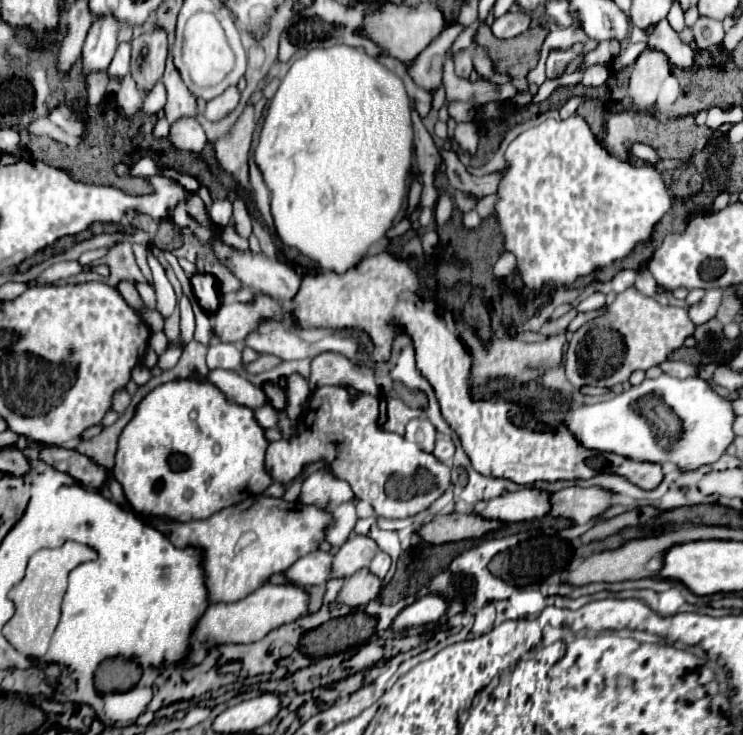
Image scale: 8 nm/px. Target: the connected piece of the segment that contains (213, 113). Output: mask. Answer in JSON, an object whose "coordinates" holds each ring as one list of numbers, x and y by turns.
{"coordinates":[[230,86,226,88,220,96,212,98,208,104,206,104,206,112,204,116,208,120,220,120,222,116,226,116,230,110,234,110,234,106,238,104,240,100,240,90,236,86]]}

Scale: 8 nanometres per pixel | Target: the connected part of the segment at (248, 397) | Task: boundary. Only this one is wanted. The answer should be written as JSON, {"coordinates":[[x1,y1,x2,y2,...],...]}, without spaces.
{"coordinates":[[214,368,214,370,208,372,206,380,212,386,216,386,224,394,224,398,228,402,234,402,234,404,240,404,240,406,248,406,252,410,266,404,266,396,264,396,262,388,250,384,248,380,244,380,236,372]]}

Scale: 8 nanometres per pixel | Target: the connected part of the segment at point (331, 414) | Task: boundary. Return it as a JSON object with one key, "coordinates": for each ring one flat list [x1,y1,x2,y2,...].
{"coordinates":[[342,386,316,388,298,418,296,432,266,448,266,472,280,484,288,484,314,462,324,462,336,478,350,484,358,500,370,502,376,516,384,518,408,518,426,510,452,482,450,466,378,426,376,398,364,394,350,402]]}

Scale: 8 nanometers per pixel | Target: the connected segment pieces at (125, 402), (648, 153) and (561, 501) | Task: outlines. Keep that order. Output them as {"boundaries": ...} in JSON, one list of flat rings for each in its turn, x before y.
{"boundaries":[[[120,389,112,398,111,409,118,413,122,413,130,405,131,401,132,395,130,395,125,389]],[[636,142,636,144,632,144,632,148,634,148,634,152,638,154,640,160,658,160,654,148,648,146,648,144,640,144,640,142]],[[570,486,562,488,558,492,550,494,550,516,564,516,574,520,576,524,586,524,594,516,602,514,610,504,610,492,592,486,592,488,580,488]]]}

